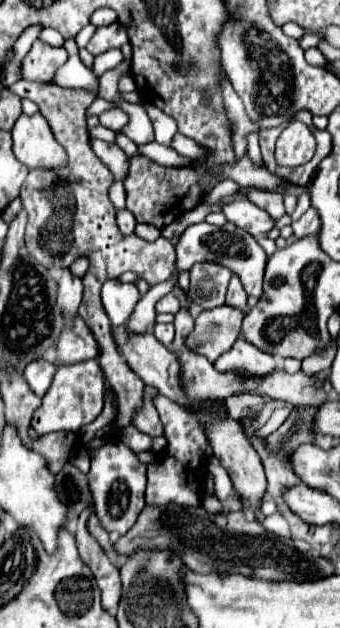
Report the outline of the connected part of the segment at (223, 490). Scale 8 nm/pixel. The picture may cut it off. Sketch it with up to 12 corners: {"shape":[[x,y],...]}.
{"shape":[[216,457],[210,459],[210,473],[216,479],[216,497],[226,501],[232,493],[228,473]]}

